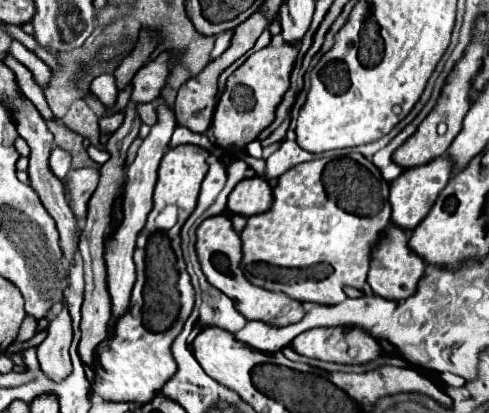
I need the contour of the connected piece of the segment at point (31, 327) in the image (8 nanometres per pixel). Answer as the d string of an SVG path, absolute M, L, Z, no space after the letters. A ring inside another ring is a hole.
M24 319L22 327L20 327L20 333L18 333L18 339L20 339L20 341L32 339L32 337L36 335L36 325L38 325L38 323L34 323L34 319Z

